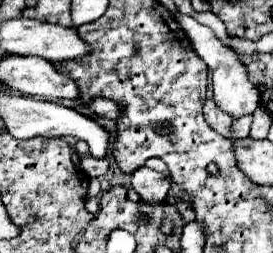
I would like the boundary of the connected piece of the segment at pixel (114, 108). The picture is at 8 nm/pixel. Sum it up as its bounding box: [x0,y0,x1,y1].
[89,99,119,119]

